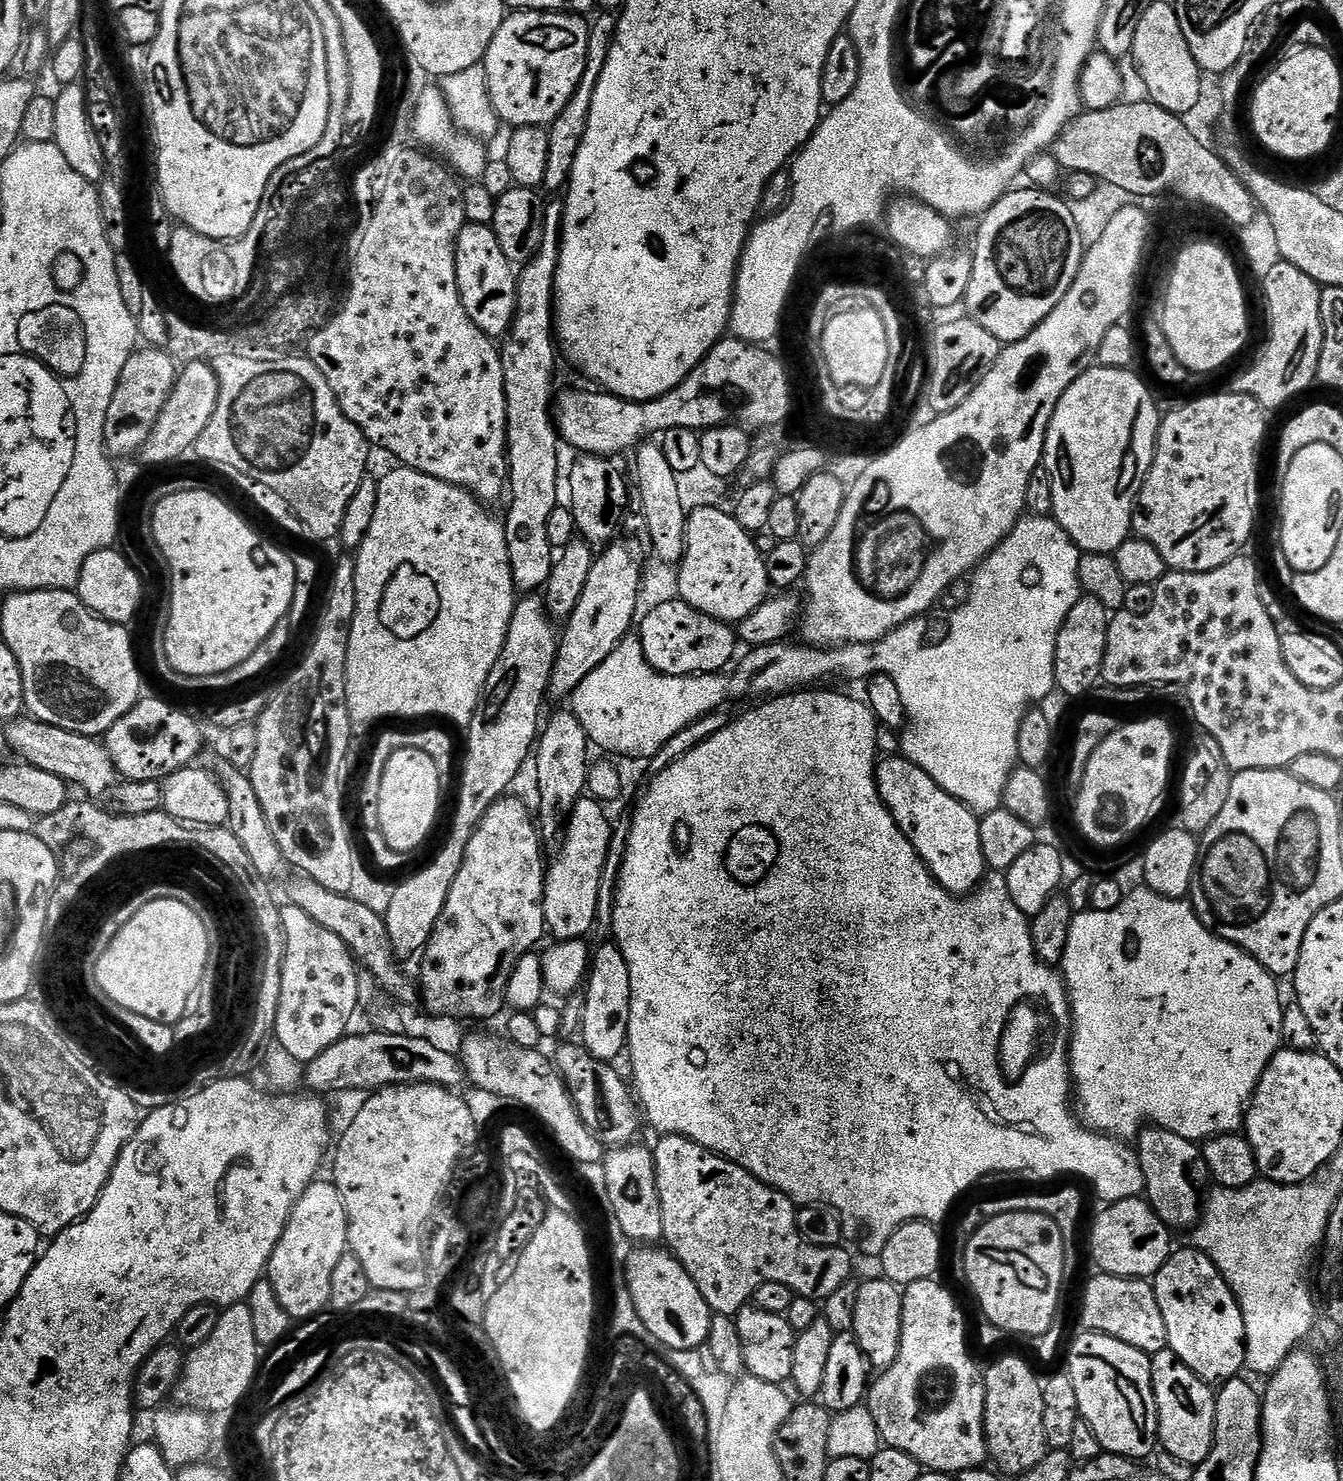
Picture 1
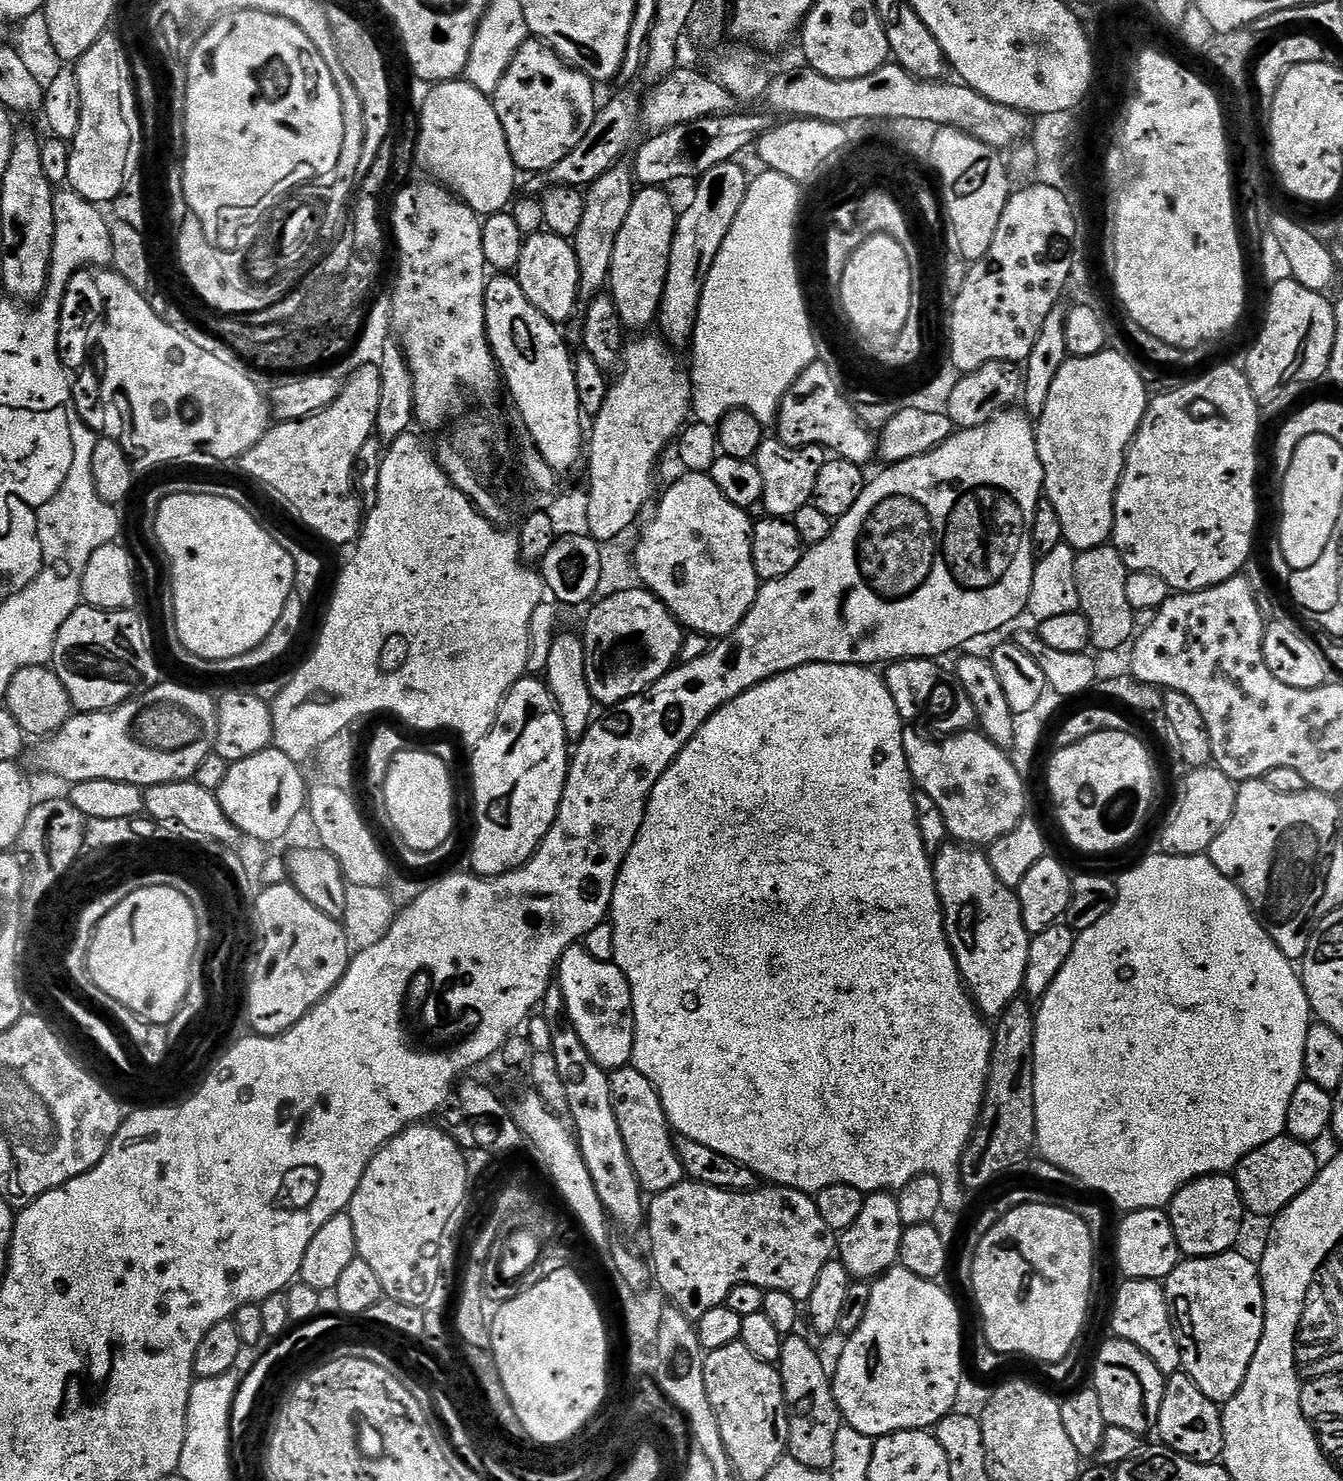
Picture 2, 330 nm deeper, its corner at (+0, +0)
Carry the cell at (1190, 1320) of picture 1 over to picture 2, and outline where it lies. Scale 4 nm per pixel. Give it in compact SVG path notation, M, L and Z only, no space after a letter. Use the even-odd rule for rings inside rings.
M1240 1250L1223 1252L1220 1256L1184 1258L1176 1269L1163 1281L1164 1293L1174 1313L1174 1323L1178 1333L1178 1346L1182 1354L1182 1368L1188 1373L1215 1404L1224 1406L1246 1382L1250 1362L1254 1362L1254 1350L1262 1338L1264 1325L1264 1291L1260 1281L1260 1270L1255 1259L1247 1260Z

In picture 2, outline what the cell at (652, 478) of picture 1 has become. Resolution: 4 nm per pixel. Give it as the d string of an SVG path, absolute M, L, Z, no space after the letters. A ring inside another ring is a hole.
M641 187L637 191L635 198L632 200L630 206L630 214L626 214L626 223L622 226L622 231L618 234L618 242L614 242L614 258L610 262L610 270L608 271L607 287L610 289L610 294L614 298L614 306L618 306L618 314L620 321L623 322L625 329L632 330L632 328L640 328L636 330L644 330L647 324L655 325L660 315L660 303L662 302L662 294L666 290L666 270L670 266L670 246L674 242L674 230L676 229L676 218L678 215L678 208L672 205L672 200L667 196L663 187L646 188Z

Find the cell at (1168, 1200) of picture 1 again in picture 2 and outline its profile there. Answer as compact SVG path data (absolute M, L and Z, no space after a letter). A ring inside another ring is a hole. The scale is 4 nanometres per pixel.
M1231 1175L1203 1176L1174 1194L1167 1209L1181 1253L1188 1258L1220 1256L1231 1252L1240 1240L1246 1209L1235 1179Z

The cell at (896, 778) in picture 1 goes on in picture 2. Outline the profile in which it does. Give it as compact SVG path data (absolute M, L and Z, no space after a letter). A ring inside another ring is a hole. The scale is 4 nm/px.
M945 843L934 856L934 875L944 908L944 929L960 977L981 1013L998 1018L1024 987L1030 934L1022 918L1019 895L998 882L987 855L972 846Z

